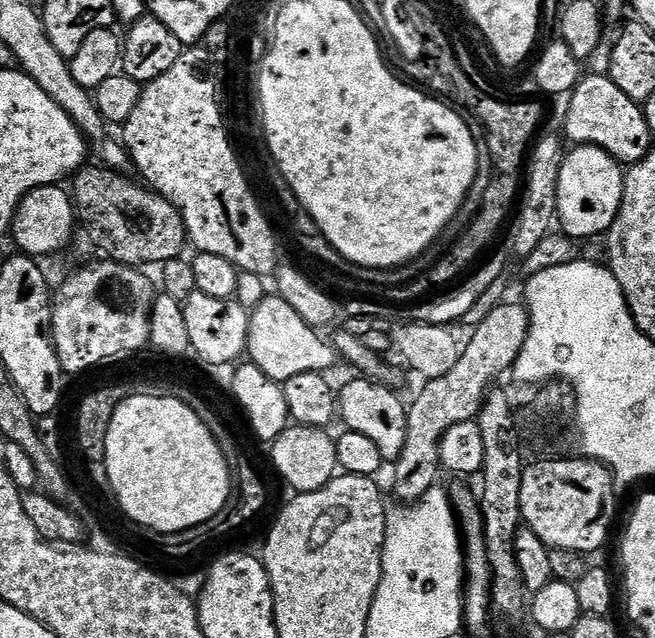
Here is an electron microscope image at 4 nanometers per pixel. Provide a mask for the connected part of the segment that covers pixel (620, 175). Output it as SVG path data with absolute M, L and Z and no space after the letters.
M593 144L573 147L562 162L562 174L558 174L558 224L563 235L577 242L584 242L587 236L603 237L614 222L622 206L624 173L619 160L606 150Z

